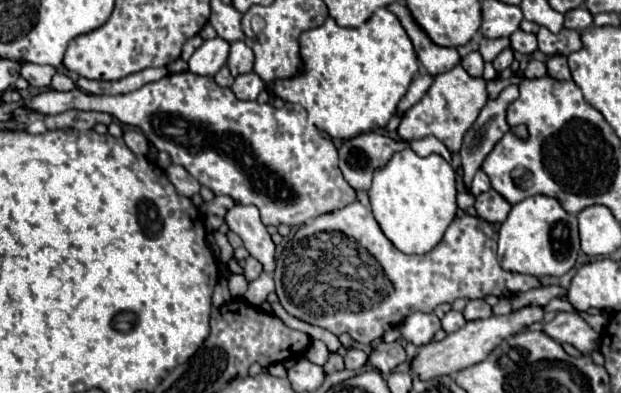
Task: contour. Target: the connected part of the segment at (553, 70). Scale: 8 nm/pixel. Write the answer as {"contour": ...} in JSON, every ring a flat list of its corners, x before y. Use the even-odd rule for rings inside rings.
{"contour":[[554,55,550,57,550,61,546,63,548,67,548,75,554,79,570,79,570,69,568,69,568,61,564,55]]}

